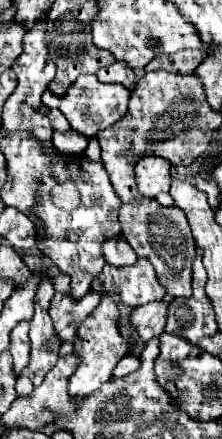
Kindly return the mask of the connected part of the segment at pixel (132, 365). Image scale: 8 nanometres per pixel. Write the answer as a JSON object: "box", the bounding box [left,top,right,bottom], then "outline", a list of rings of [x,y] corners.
{"box":[114,356,140,376],"outline":[[[126,356],[126,358],[122,358],[122,360],[118,362],[118,366],[116,366],[116,370],[114,370],[114,376],[126,376],[126,374],[138,370],[138,368],[140,368],[140,358],[136,358],[136,356]]]}

